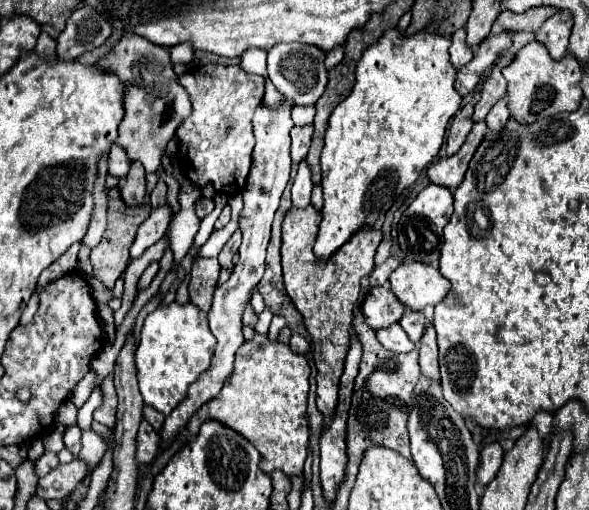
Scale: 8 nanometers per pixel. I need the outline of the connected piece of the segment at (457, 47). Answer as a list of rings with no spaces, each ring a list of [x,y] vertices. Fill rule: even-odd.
[[[457,29],[451,37],[453,37],[453,45],[449,49],[451,63],[459,69],[459,67],[467,65],[473,59],[473,49],[465,43],[465,29]]]

